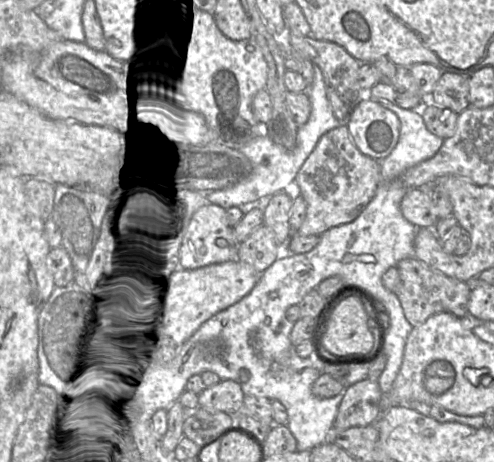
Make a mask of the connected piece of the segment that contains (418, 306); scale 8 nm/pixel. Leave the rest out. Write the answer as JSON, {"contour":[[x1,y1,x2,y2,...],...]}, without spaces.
{"contour":[[406,258,397,264,400,283,395,289,406,319,415,327,436,313,451,313,457,317,468,314,468,301,471,284,449,277,427,263,416,259]]}

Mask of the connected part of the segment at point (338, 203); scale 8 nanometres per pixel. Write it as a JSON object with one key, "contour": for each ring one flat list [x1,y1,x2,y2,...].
{"contour":[[343,124,329,130,320,137,313,151,297,172,294,181,299,186,300,195,306,202,306,214,299,229,293,231,293,233,299,236,320,236,332,227,356,219,372,200,381,181,380,161,360,152,352,141,347,125]]}

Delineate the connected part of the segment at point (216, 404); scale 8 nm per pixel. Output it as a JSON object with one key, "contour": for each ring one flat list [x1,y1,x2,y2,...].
{"contour":[[220,380,198,394,199,408,222,411,236,416,243,410,244,393,233,380]]}

